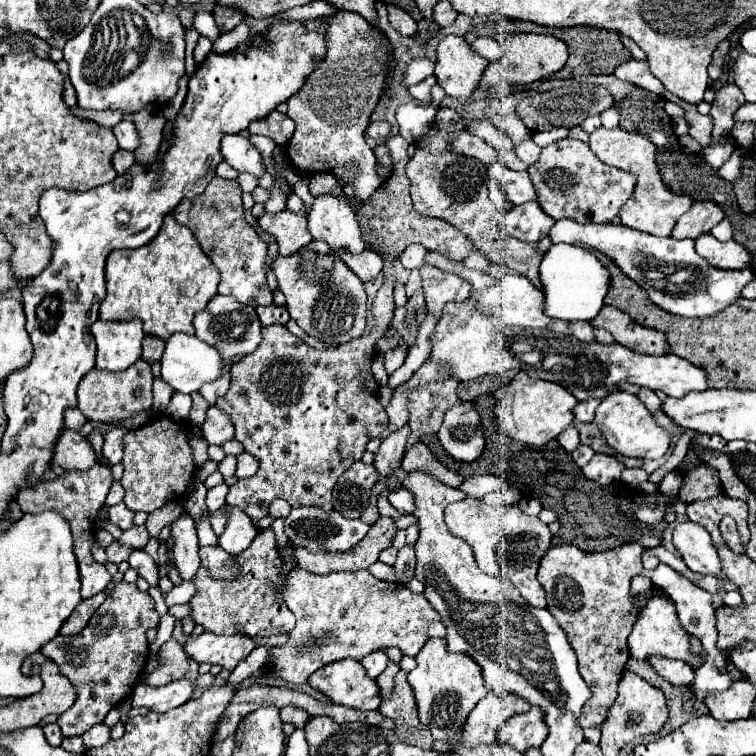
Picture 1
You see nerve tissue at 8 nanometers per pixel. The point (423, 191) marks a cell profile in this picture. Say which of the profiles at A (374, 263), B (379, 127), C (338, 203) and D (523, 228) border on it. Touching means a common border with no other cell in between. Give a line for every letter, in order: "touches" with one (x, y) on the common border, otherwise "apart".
A: apart
B: apart
C: apart
D: touches (513, 236)

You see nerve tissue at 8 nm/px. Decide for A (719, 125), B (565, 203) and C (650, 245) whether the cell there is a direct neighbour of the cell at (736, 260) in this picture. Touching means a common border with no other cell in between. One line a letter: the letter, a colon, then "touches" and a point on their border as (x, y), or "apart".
A: apart
B: apart
C: touches (711, 264)

